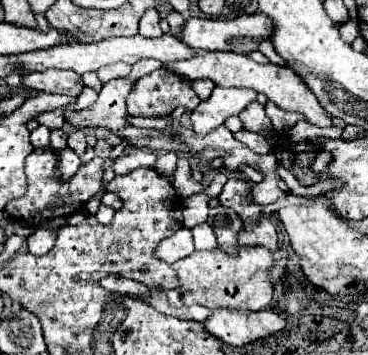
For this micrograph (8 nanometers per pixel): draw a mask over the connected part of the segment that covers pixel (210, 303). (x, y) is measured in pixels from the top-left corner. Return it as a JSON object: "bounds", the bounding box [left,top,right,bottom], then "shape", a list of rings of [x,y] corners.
{"bounds":[172,247,274,309],"shape":[[[242,247],[238,255],[230,255],[222,249],[194,251],[192,255],[176,261],[172,267],[182,281],[184,305],[204,305],[210,309],[266,309],[272,301],[274,285],[266,277],[266,269],[272,265],[272,253],[264,247]]]}

